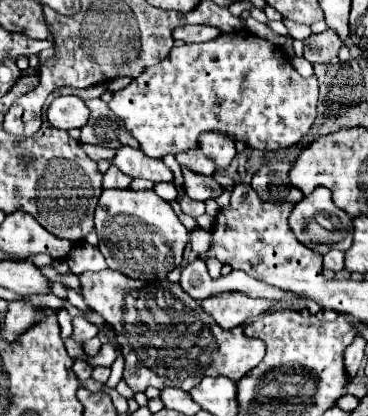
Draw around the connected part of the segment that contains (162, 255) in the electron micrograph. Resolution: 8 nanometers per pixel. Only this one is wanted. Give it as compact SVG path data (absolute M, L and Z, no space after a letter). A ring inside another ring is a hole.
M104 189L98 201L98 209L94 213L96 233L100 237L98 249L106 257L106 263L110 269L116 269L132 279L142 281L162 281L172 269L180 267L182 253L188 243L188 229L182 225L174 209L160 199L154 191L134 191L134 189ZM136 235L142 237L142 243L136 243Z

